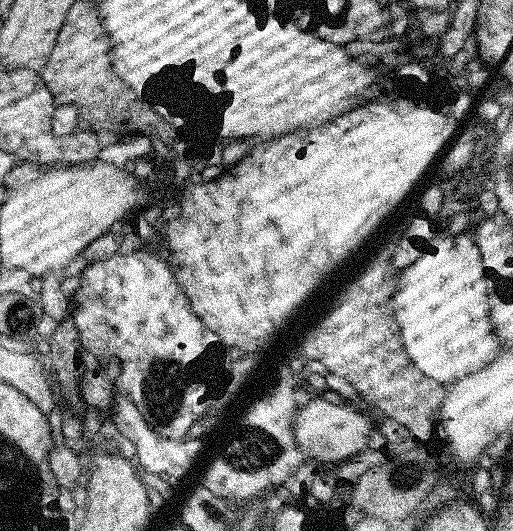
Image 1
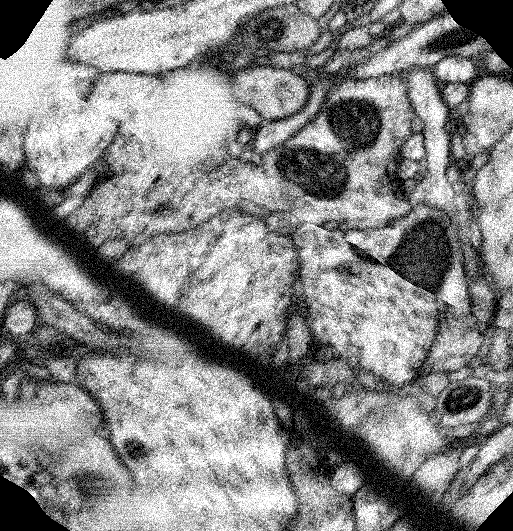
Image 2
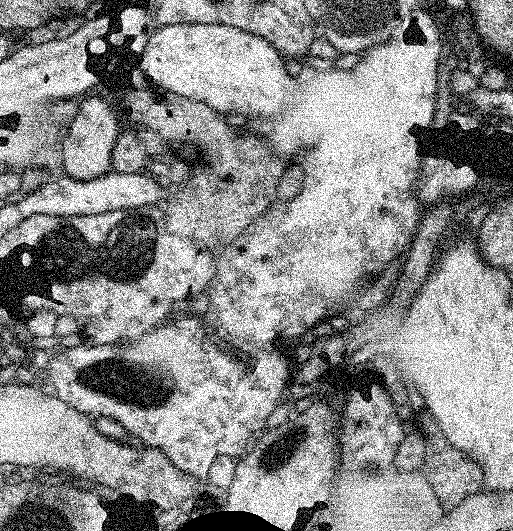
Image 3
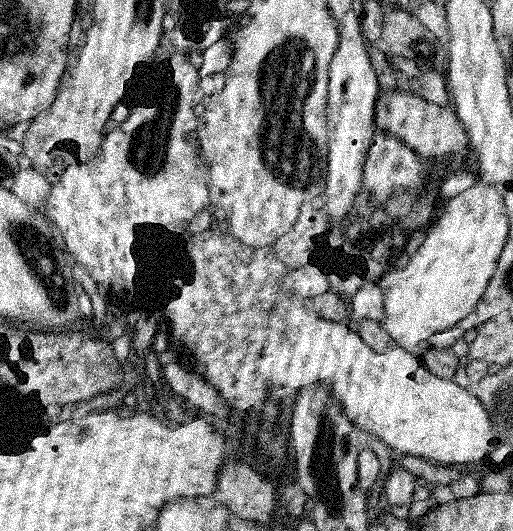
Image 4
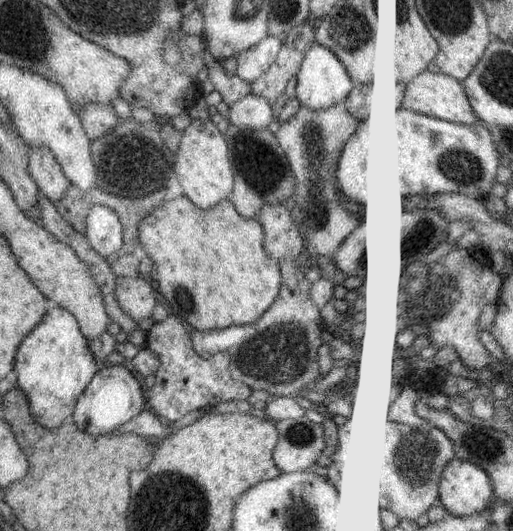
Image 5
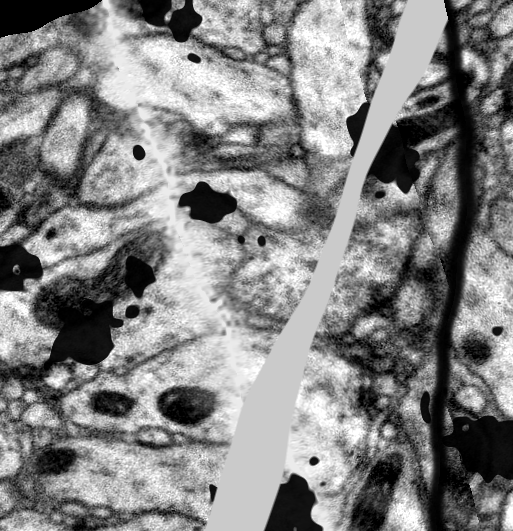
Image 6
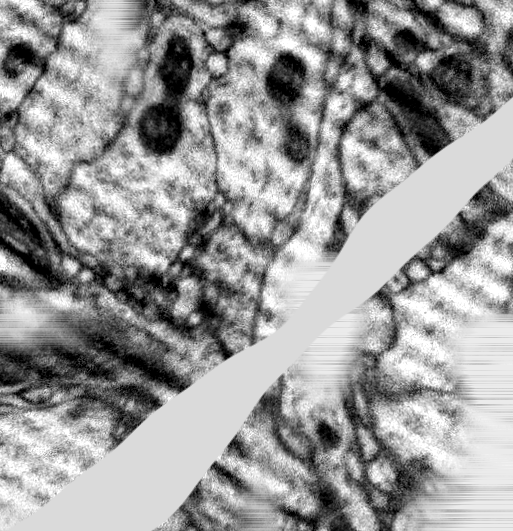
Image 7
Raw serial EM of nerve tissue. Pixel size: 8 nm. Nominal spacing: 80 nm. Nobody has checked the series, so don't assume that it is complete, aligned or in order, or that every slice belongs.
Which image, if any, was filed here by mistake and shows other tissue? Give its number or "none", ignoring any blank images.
5

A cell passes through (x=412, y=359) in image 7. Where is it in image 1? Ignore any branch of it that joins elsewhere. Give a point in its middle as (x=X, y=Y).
(x=448, y=329)

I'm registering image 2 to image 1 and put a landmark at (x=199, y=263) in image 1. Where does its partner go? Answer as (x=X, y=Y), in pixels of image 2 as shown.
(x=272, y=303)

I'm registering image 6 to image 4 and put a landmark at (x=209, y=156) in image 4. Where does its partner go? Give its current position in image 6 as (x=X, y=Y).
(x=163, y=345)

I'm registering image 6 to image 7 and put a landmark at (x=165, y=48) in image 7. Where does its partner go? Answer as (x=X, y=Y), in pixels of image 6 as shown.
(x=97, y=417)

